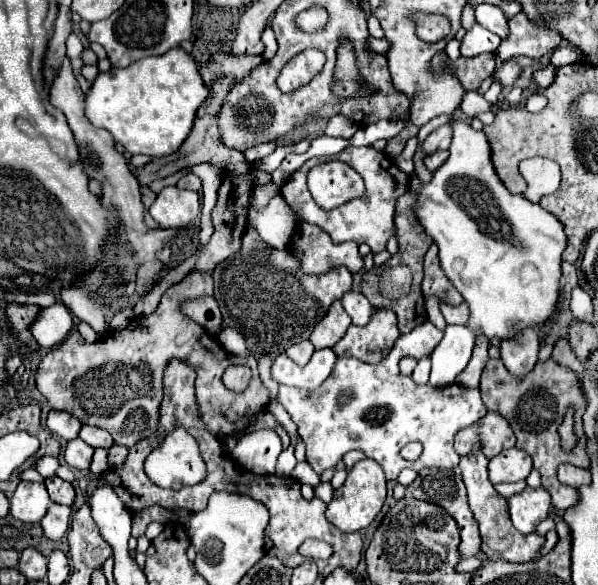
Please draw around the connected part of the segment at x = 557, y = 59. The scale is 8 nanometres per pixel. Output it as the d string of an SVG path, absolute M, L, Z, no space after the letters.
M560 46L553 51L550 63L558 68L561 66L577 63L578 61L581 61L581 59L582 56L578 56L575 50L571 50L565 46Z

